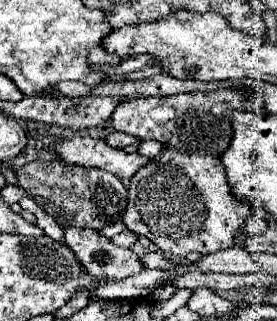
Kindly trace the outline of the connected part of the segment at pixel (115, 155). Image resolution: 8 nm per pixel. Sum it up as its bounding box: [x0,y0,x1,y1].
[53,138,151,180]

